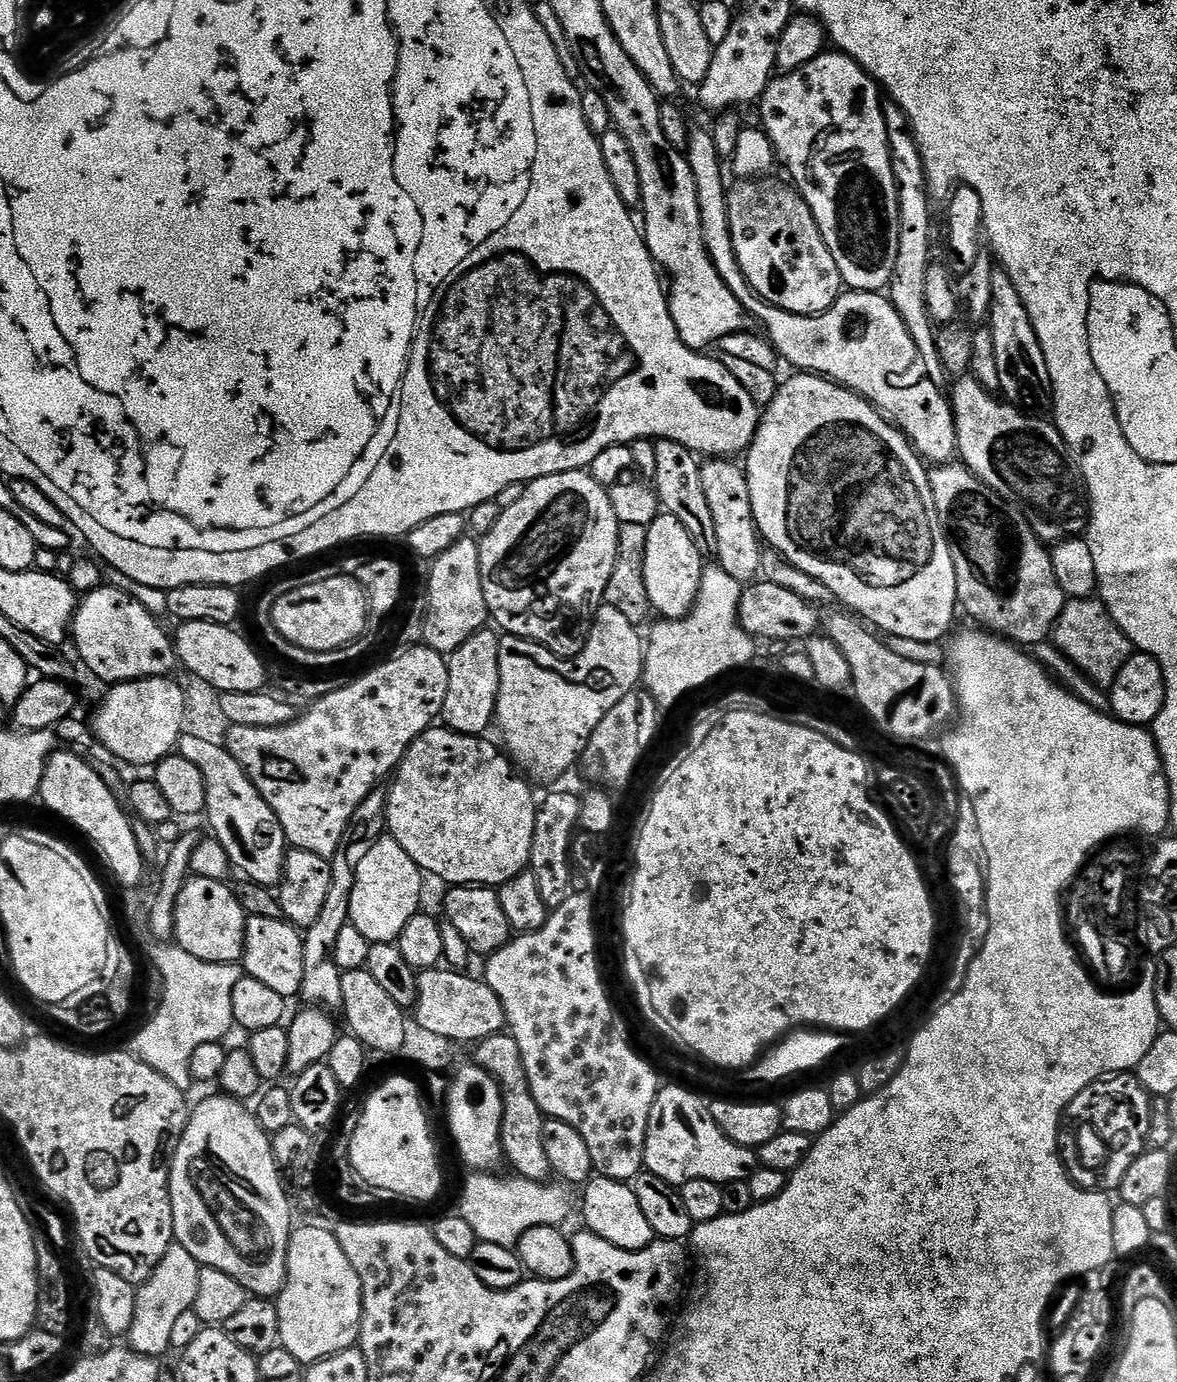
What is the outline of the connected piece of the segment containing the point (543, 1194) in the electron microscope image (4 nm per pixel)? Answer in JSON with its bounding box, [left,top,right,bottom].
[458,1170,572,1249]

